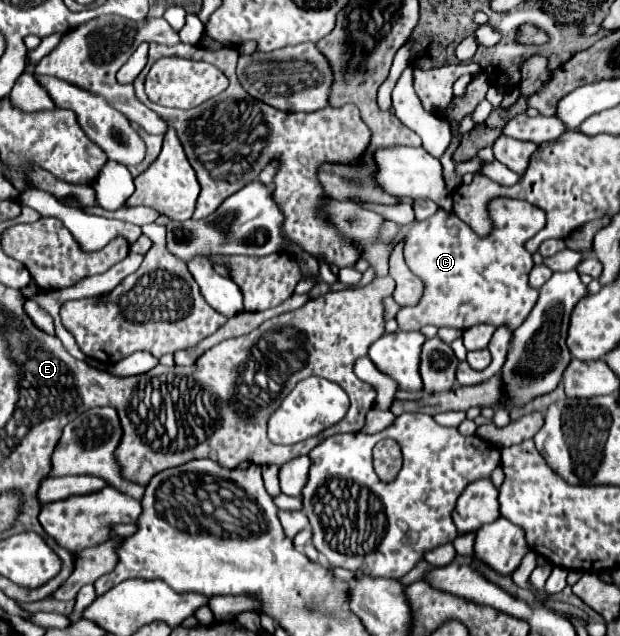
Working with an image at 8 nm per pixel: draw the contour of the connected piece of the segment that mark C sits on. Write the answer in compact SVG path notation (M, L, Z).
M497 198L491 202L491 218L493 232L487 238L479 238L457 214L445 210L437 210L431 218L411 224L405 262L413 274L423 278L425 294L417 306L400 309L395 317L399 330L415 331L425 324L457 330L477 324L505 324L509 330L521 326L539 294L527 282L533 258L525 250L525 242L545 226L545 214L529 202Z

